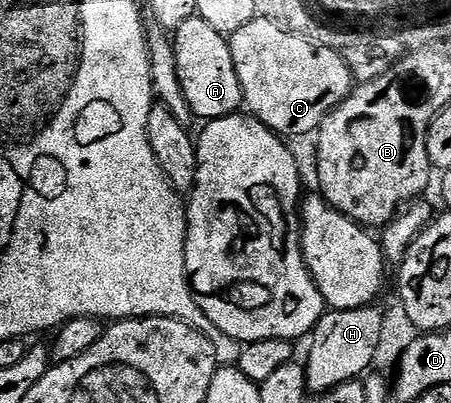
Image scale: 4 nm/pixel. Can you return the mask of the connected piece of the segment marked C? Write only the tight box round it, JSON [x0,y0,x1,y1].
[228,16,354,139]

